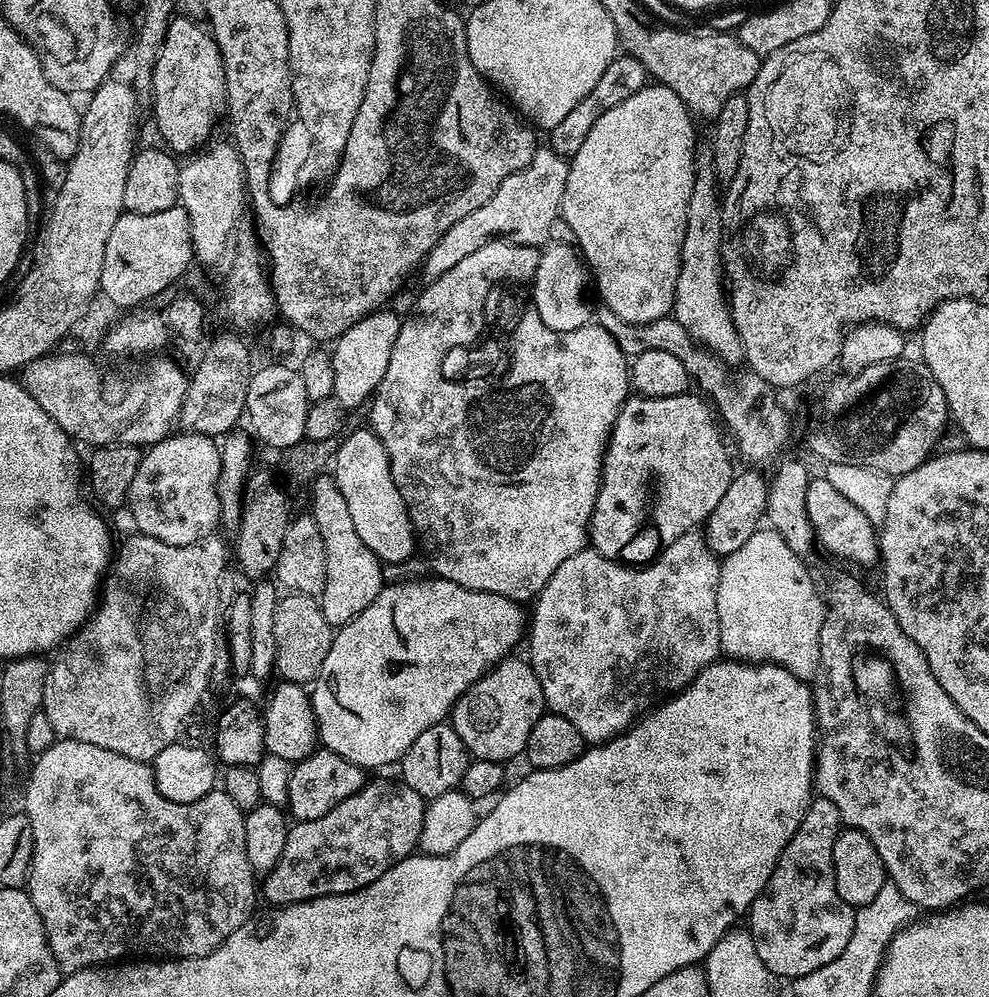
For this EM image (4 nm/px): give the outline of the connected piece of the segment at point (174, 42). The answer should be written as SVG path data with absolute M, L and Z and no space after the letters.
M182 15L171 20L152 71L150 100L156 103L152 108L156 115L156 128L165 140L163 143L176 154L197 151L213 135L211 132L216 124L216 115L219 112L221 115L226 104L224 63L220 51L211 35L200 27L197 21L188 20Z

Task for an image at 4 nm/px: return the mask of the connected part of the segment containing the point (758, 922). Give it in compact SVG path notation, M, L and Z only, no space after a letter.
M817 795L806 810L806 818L802 818L802 826L798 826L794 838L790 838L786 850L782 850L768 884L748 909L747 931L754 938L754 947L758 949L762 962L766 962L766 970L770 970L778 978L788 976L789 981L794 981L799 976L818 970L818 966L834 962L834 958L838 958L838 954L846 950L846 942L850 942L856 914L852 905L845 904L838 894L838 886L834 882L834 842L841 827L838 806L834 806L834 802L824 796Z

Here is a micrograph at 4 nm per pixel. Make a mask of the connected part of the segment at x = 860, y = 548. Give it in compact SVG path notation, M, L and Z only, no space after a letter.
M823 478L809 479L806 490L806 514L810 514L810 522L816 528L816 538L819 547L833 552L840 560L849 560L852 564L873 564L880 559L880 541L878 528L834 486L834 482Z

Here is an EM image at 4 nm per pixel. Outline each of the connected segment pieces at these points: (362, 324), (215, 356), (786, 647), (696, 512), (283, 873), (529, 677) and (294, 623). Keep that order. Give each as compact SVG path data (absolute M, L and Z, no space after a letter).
M377 310L369 316L362 317L350 330L346 330L335 341L331 349L334 362L334 390L332 395L345 410L352 410L360 403L367 401L375 393L377 386L386 374L386 366L390 366L390 350L394 350L394 342L398 338L398 330L402 323L389 310Z
M220 336L204 352L204 357L196 364L196 369L190 372L188 389L182 400L182 410L178 421L179 427L186 432L211 436L213 438L223 438L237 427L236 424L245 415L246 390L248 380L252 377L254 363L248 357L248 348L236 336Z
M757 530L754 534L750 534L750 539L743 546L738 546L738 550L734 550L734 554L723 557L720 565L720 577L718 578L718 630L720 631L720 650L727 659L754 665L777 664L790 670L790 674L794 674L799 680L815 681L820 672L820 635L822 634L822 622L826 611L826 600L821 589L820 592L816 589L816 580L812 577L811 570L804 563L805 561L801 556L794 554L794 550L790 550L790 546L784 541L782 534L771 530Z
M629 395L614 422L608 448L604 452L598 498L588 523L588 538L595 552L615 560L617 564L651 564L660 551L670 546L670 542L682 538L682 534L699 529L714 506L718 506L722 494L726 494L726 486L730 486L734 467L728 457L728 448L724 445L724 436L720 433L721 425L709 401L692 395L674 398Z
M369 779L364 788L358 790L358 794L350 794L350 798L338 802L330 814L322 814L322 818L313 820L301 820L289 827L286 846L282 846L282 858L278 858L278 866L274 866L274 870L263 877L263 899L265 896L269 905L283 906L323 896L357 892L359 888L370 886L370 882L382 878L390 866L417 851L425 807L424 797L418 794L418 790L410 790L410 786L406 786L403 780Z
M505 658L487 672L478 682L458 698L452 708L450 723L452 729L462 738L465 748L475 759L509 762L528 747L530 730L534 722L545 715L546 705L542 694L542 682L534 674L527 659Z
M281 595L274 610L274 643L278 649L275 675L289 684L311 685L322 670L322 662L326 662L326 654L330 654L333 635L334 626L326 622L317 597Z

